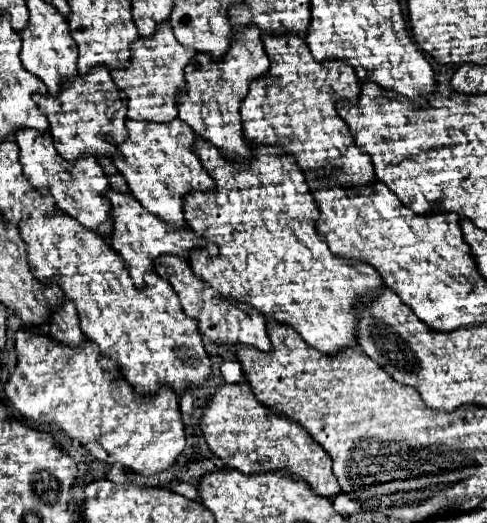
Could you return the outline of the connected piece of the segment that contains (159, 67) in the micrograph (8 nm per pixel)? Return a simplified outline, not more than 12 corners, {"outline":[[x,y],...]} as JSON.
{"outline":[[165,25],[111,73],[127,117],[169,123],[185,89],[185,49]]}

